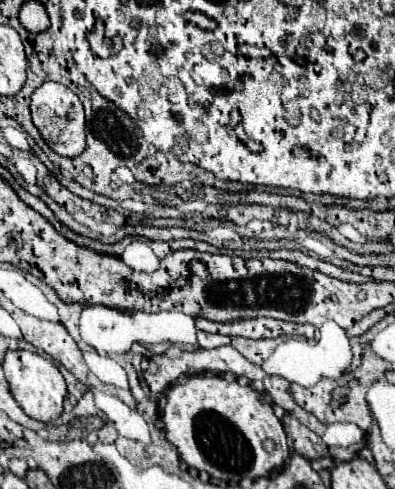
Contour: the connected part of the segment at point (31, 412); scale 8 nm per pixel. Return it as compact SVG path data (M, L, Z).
M13 350L13 352L5 354L3 370L5 370L5 378L9 382L15 402L21 406L21 410L27 416L31 416L39 422L51 422L61 416L63 400L67 396L67 386L65 386L65 380L61 376L59 368L55 366L55 362L51 362L49 358L45 358L37 352Z

